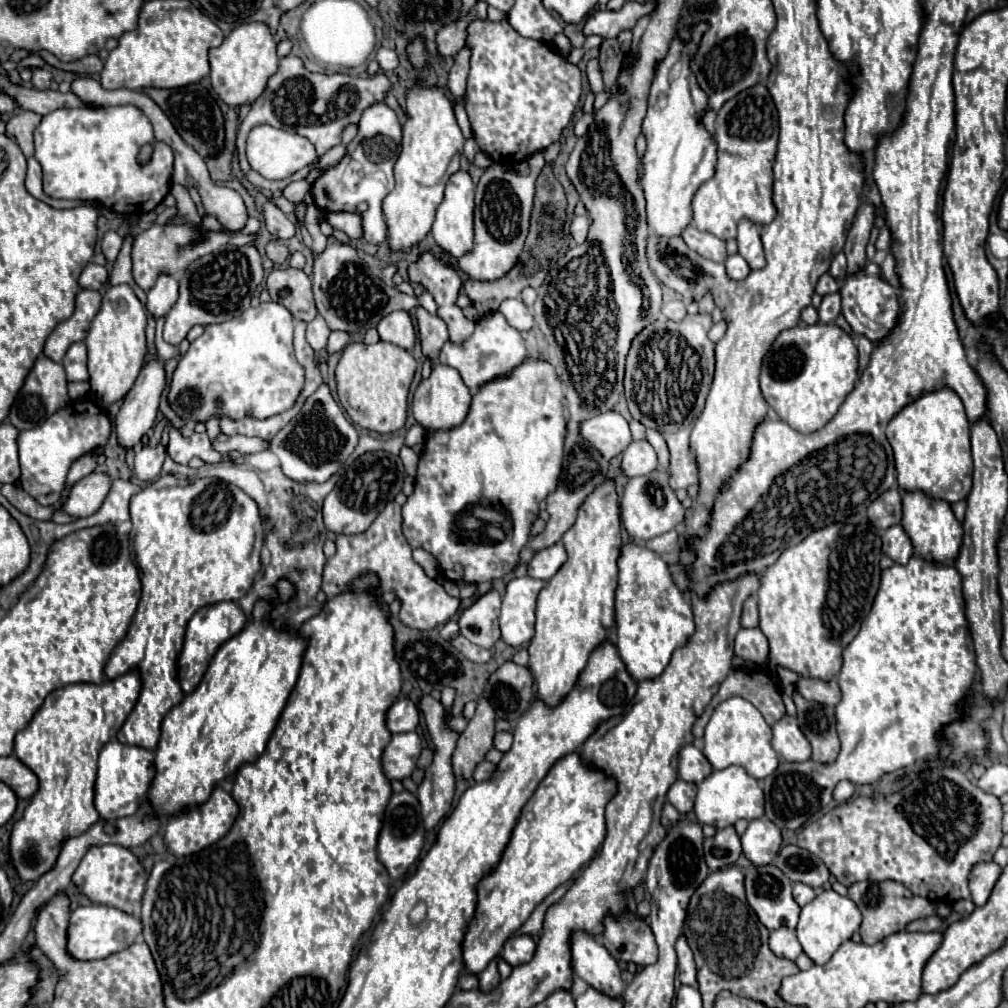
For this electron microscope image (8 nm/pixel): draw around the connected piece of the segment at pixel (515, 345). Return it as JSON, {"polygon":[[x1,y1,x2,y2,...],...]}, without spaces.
{"polygon":[[494,312,476,322,476,330,466,342,462,342,462,344,446,342,446,346,440,352,440,362,456,368,460,372,464,384,470,388,470,392,476,394,484,382,488,382,500,374,508,374,526,356,528,356,528,352,526,352,524,338,520,336,520,332,514,330,512,326,508,326,508,322,504,320,504,316,500,312]]}

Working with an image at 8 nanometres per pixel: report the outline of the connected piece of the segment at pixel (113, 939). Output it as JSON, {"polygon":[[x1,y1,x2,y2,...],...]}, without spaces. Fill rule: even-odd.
{"polygon":[[102,904,80,906,80,908,72,910,72,914,70,914,70,930,66,932,66,950,72,958,78,958,82,962,100,960,100,958,106,958,106,956,130,946,138,938,140,932,142,932,140,920,136,920,134,916,130,916,122,910,102,906]]}

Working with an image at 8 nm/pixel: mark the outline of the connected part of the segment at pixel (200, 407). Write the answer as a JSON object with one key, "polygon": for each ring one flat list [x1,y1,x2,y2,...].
{"polygon":[[264,302,258,308,248,308,240,318,210,324,204,328,204,334,190,344,190,350,180,358,178,368,172,374,168,402,176,410,180,418,192,418,194,422,206,422,208,416,230,416,230,418,270,418,288,410,302,386,304,386,304,370,296,364,294,348,292,348,292,314,278,302]]}

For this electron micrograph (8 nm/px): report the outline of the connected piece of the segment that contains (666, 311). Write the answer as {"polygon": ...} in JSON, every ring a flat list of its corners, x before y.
{"polygon":[[672,300,672,302,664,304,662,314,664,314,668,320,682,322,682,318,686,316,686,306,684,306,684,302,682,302,682,300]]}

